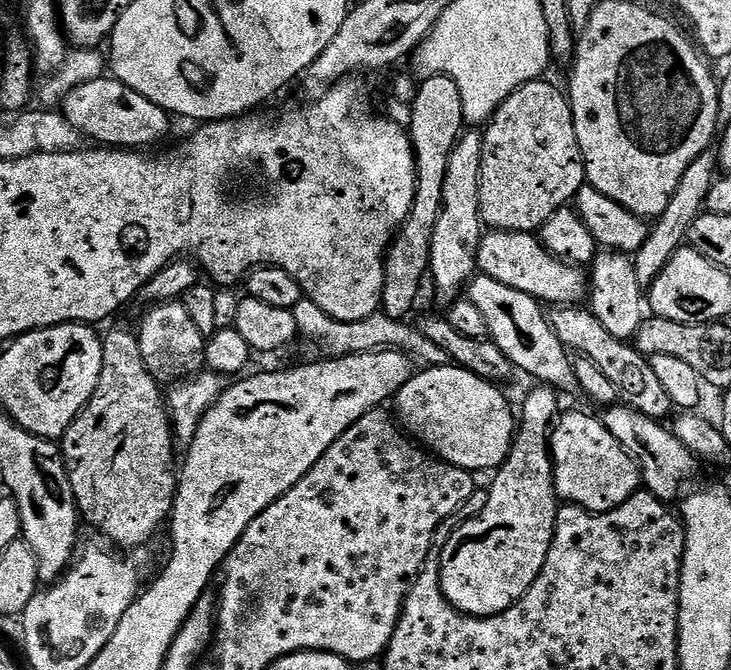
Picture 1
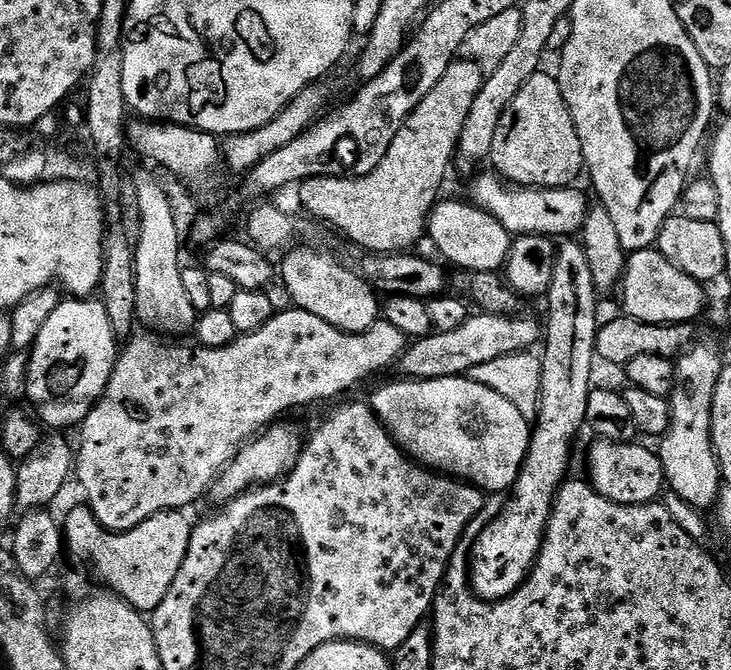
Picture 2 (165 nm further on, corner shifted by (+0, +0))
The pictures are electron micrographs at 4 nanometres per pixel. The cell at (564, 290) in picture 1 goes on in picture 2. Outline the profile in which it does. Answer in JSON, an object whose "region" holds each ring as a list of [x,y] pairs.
{"region":[[[441,199],[436,207],[432,209],[432,213],[428,216],[427,239],[432,239],[432,244],[449,260],[452,264],[457,264],[457,269],[465,272],[500,272],[508,263],[508,255],[512,250],[513,233],[506,230],[506,226],[502,226],[502,222],[498,222],[498,218],[494,218],[490,213],[485,212],[483,208],[477,208],[471,202],[463,204],[460,200]]]}

